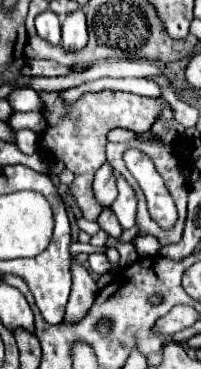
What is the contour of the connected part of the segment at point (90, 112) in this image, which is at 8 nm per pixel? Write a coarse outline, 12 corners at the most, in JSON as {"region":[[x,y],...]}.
{"region":[[87,92],[69,110],[41,94],[41,152],[75,174],[71,196],[87,220],[91,192],[107,162],[111,128],[147,132],[165,100]]}

